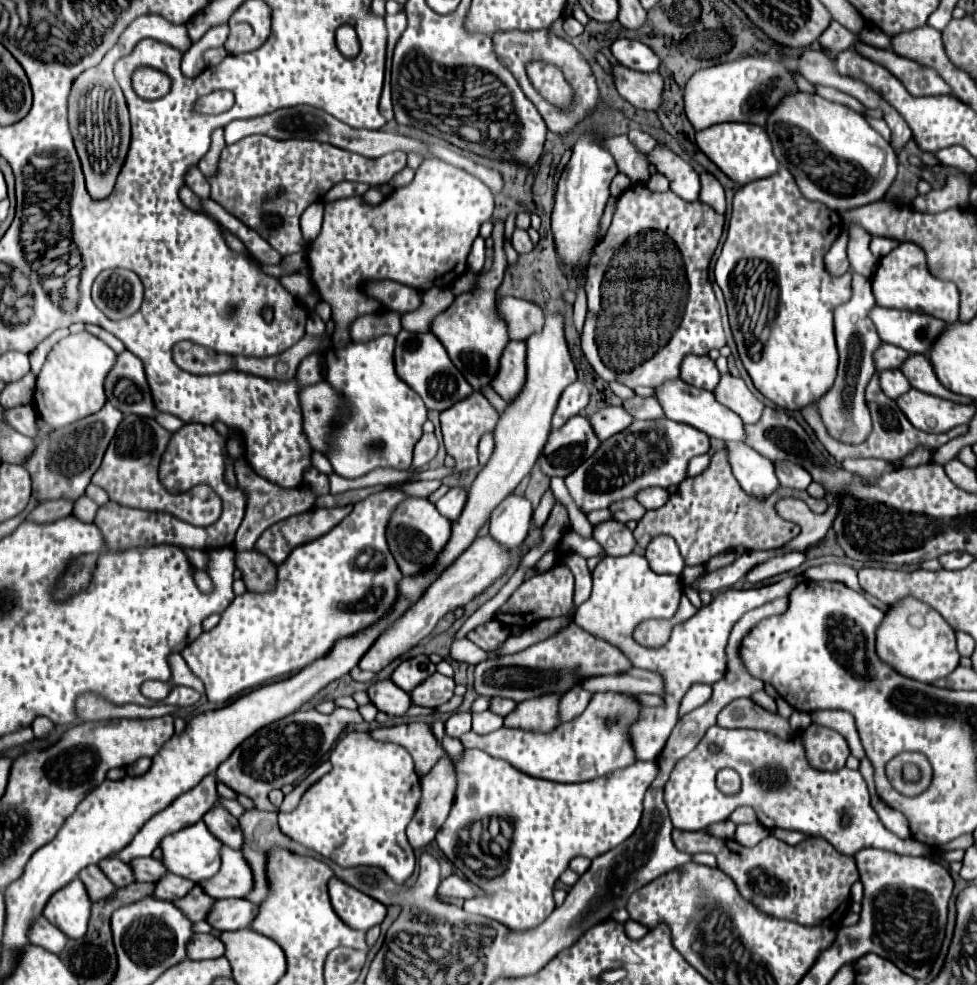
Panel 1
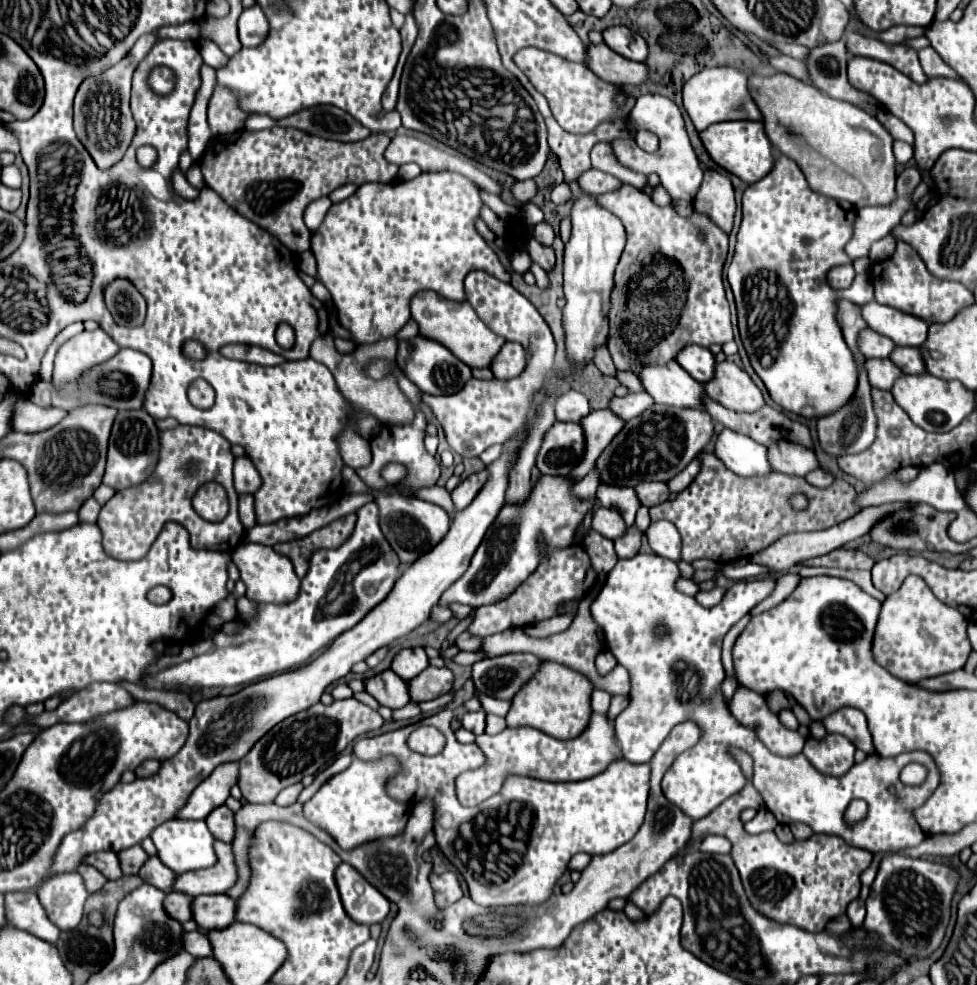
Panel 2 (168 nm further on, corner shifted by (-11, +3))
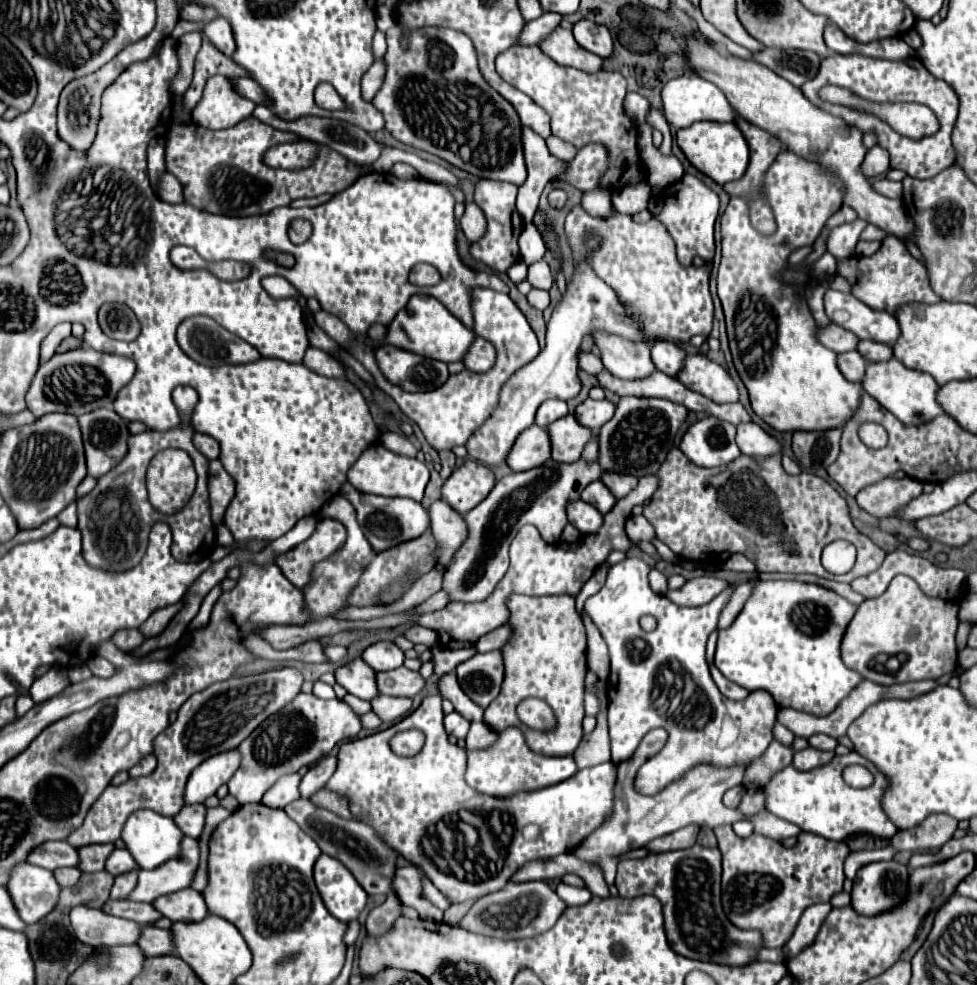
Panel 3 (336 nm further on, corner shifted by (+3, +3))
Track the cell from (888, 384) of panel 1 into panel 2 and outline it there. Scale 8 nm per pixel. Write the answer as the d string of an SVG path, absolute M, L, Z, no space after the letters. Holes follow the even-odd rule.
M868 359L868 377L872 387L892 389L896 379L902 377L902 371L890 359Z

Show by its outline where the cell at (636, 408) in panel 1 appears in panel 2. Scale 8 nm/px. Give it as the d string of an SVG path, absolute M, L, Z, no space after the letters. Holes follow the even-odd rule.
M642 391L642 393L628 393L626 397L616 397L612 399L610 403L610 409L616 411L616 415L620 415L622 419L632 419L632 417L638 417L642 415L648 407L654 405L654 399Z

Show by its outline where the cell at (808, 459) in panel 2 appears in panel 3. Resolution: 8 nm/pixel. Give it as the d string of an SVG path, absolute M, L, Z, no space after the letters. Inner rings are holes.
M748 421L736 427L736 445L744 455L774 455L780 453L780 443L770 437L760 425Z

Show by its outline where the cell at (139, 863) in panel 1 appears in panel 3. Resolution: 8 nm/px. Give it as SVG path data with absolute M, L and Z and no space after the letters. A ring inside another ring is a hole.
M112 843L106 845L84 845L78 847L78 869L84 873L94 873L94 871L102 871L104 863L106 863L106 855L110 855L110 851L114 849Z

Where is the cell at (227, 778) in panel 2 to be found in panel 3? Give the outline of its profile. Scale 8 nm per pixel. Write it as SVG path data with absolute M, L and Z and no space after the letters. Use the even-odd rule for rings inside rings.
M230 749L224 753L218 753L210 759L206 759L204 763L200 763L188 779L186 785L186 803L202 803L206 797L214 795L216 789L224 783L228 783L228 779L234 775L234 771L240 767L240 751L238 749Z

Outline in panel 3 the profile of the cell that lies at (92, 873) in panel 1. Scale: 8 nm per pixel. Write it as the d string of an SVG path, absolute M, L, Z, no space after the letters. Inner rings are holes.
M62 867L62 869L54 871L54 877L56 877L60 887L72 887L72 885L78 883L80 871L76 867Z

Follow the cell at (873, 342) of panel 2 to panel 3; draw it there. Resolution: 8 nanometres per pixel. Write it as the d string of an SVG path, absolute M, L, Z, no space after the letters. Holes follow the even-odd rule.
M830 323L826 327L818 327L818 341L836 353L844 353L844 351L852 351L856 347L858 337L846 329Z

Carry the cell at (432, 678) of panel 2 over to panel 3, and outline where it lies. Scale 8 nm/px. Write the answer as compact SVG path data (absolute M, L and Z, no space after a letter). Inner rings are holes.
M398 667L392 671L376 673L376 685L382 695L392 697L414 697L422 687L424 679L418 671L410 671L406 667Z

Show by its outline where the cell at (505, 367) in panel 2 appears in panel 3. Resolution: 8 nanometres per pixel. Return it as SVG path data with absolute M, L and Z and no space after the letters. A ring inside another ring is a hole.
M476 337L470 345L470 349L466 351L462 363L466 369L470 371L476 371L476 373L484 373L488 371L492 365L494 365L494 359L496 359L496 351L494 347L482 339L482 337Z

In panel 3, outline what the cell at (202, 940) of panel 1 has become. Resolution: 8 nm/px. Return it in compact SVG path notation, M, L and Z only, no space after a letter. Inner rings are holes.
M142 927L136 945L140 947L142 955L146 955L146 957L168 955L168 953L174 951L170 931L168 929L158 929L158 927Z

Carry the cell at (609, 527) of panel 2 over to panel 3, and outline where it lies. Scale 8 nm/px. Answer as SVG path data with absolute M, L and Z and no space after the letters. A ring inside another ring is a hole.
M570 501L570 505L566 507L566 515L568 515L568 523L572 523L582 535L598 531L598 527L602 525L602 513L598 509L594 509L590 503L584 501Z

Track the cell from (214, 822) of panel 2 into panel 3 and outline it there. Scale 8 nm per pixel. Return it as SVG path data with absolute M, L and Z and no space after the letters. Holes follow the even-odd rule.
M194 803L194 805L184 805L178 811L178 815L174 815L172 819L184 831L184 835L198 839L204 827L204 815L206 815L206 807L202 803Z

